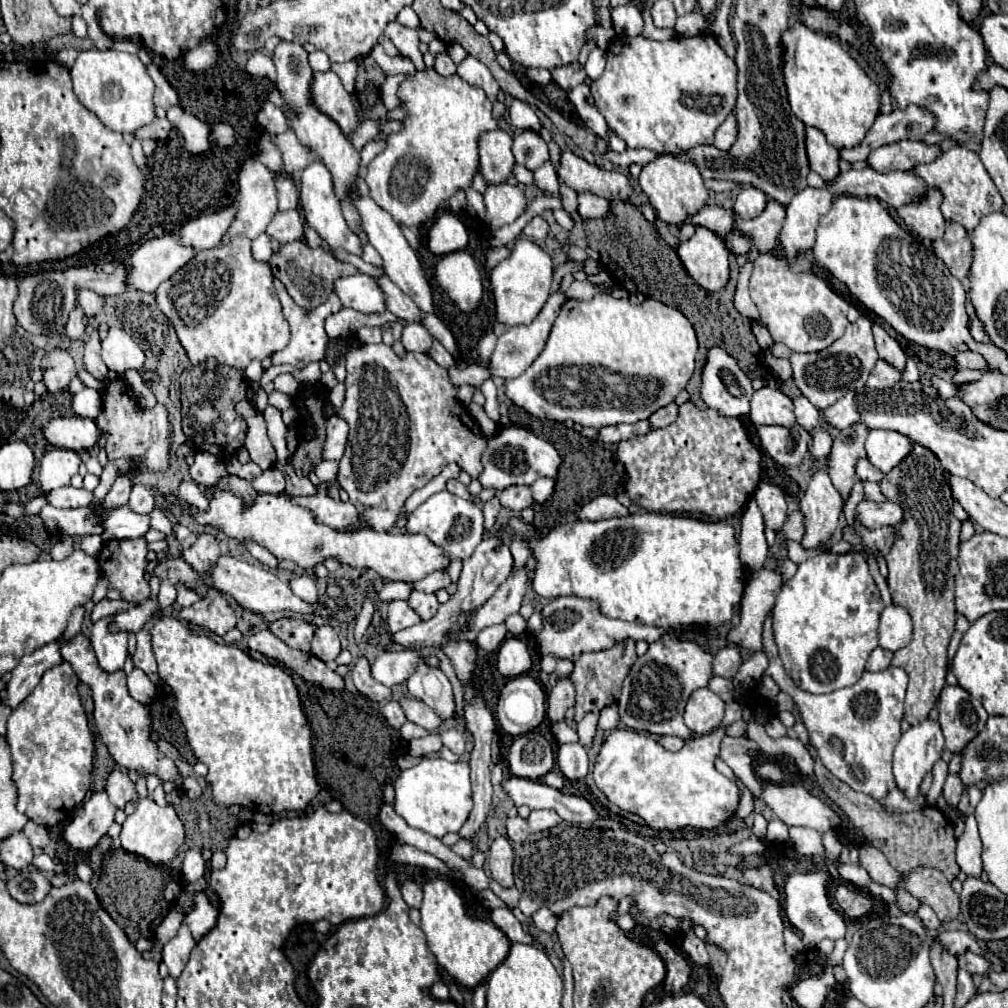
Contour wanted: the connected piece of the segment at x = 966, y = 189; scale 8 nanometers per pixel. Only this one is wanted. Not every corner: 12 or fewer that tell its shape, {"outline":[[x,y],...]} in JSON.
{"outline":[[953,146],[915,166],[943,192],[947,220],[977,228],[1003,210],[981,158]]}

